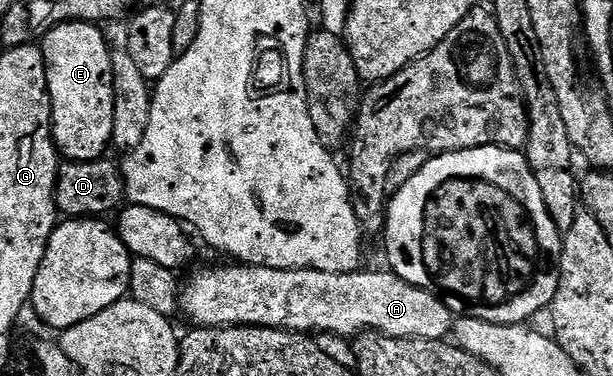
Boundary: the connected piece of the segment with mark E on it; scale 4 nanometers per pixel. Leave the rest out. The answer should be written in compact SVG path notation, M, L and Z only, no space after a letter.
M62 22L57 28L53 28L42 39L41 49L45 60L45 72L47 73L47 91L51 97L51 135L55 141L55 148L60 155L69 162L92 162L104 157L111 146L113 136L113 108L115 107L115 81L113 80L113 60L111 59L112 47L107 47L107 38L102 34L100 27L93 22Z

